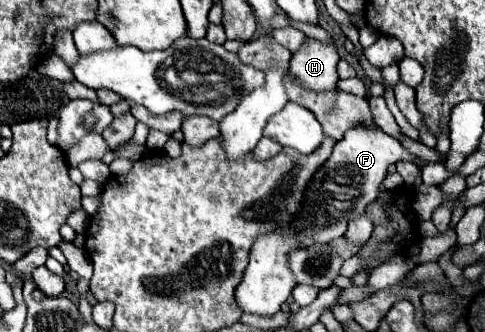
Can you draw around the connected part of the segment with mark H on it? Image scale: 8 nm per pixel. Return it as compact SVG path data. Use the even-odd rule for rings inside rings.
M306 39L304 47L300 47L296 55L292 55L288 75L306 91L336 91L338 61L340 55L334 45L324 45L316 39Z

